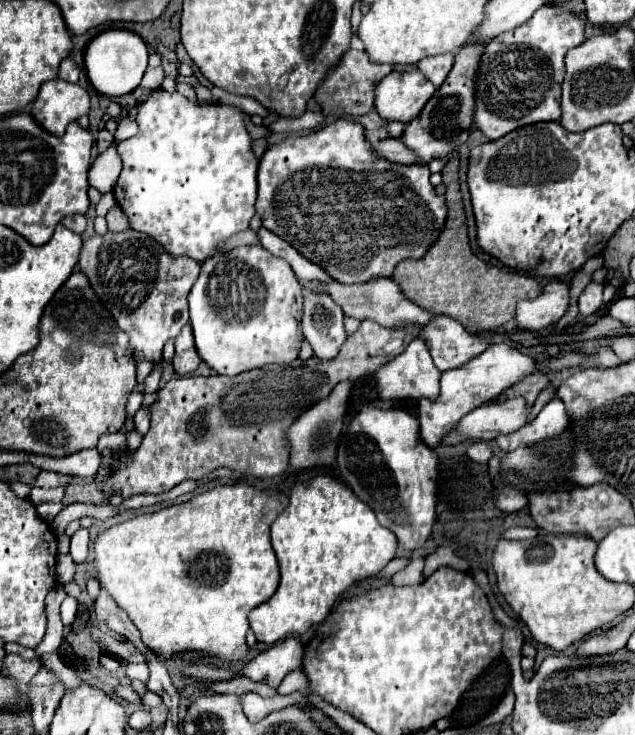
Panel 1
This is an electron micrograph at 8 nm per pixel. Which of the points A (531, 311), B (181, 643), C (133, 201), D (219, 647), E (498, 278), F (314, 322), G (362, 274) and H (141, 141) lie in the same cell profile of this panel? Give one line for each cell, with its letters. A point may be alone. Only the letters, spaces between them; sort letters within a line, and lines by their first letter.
A
B D
C H
E
F
G

